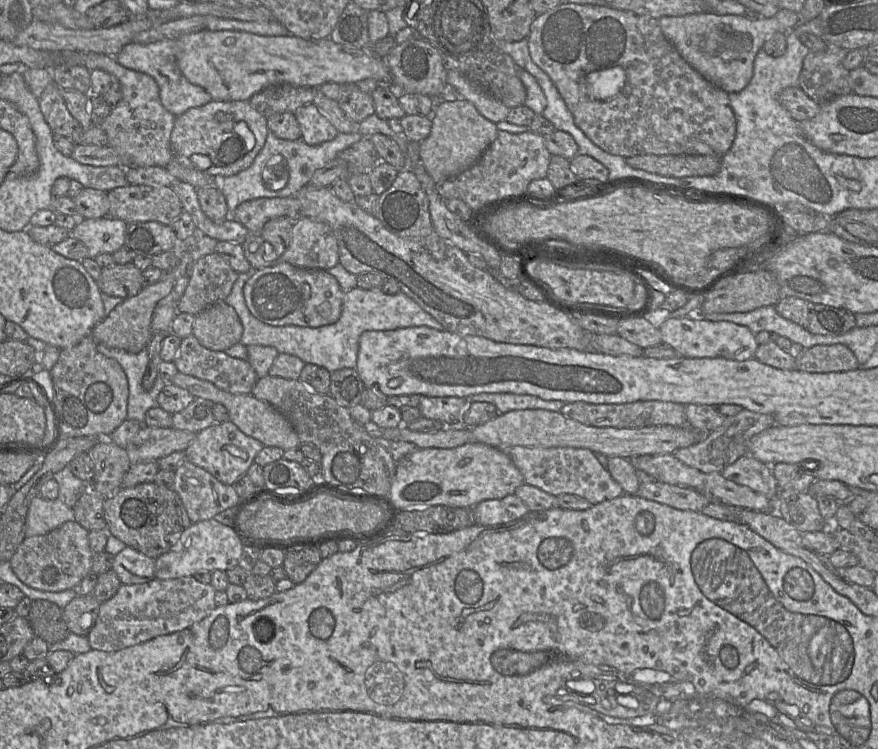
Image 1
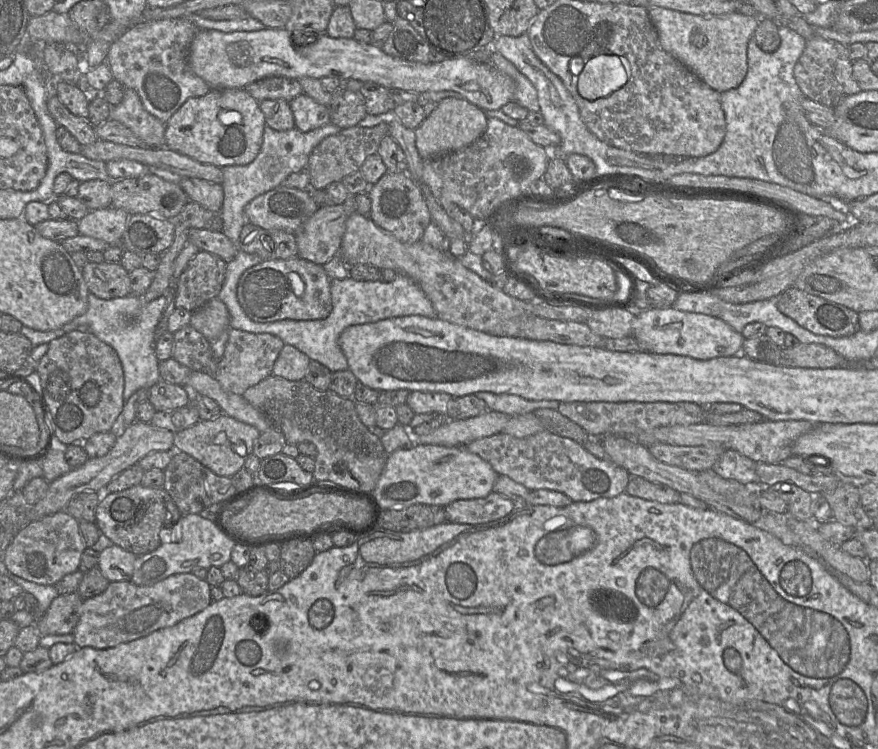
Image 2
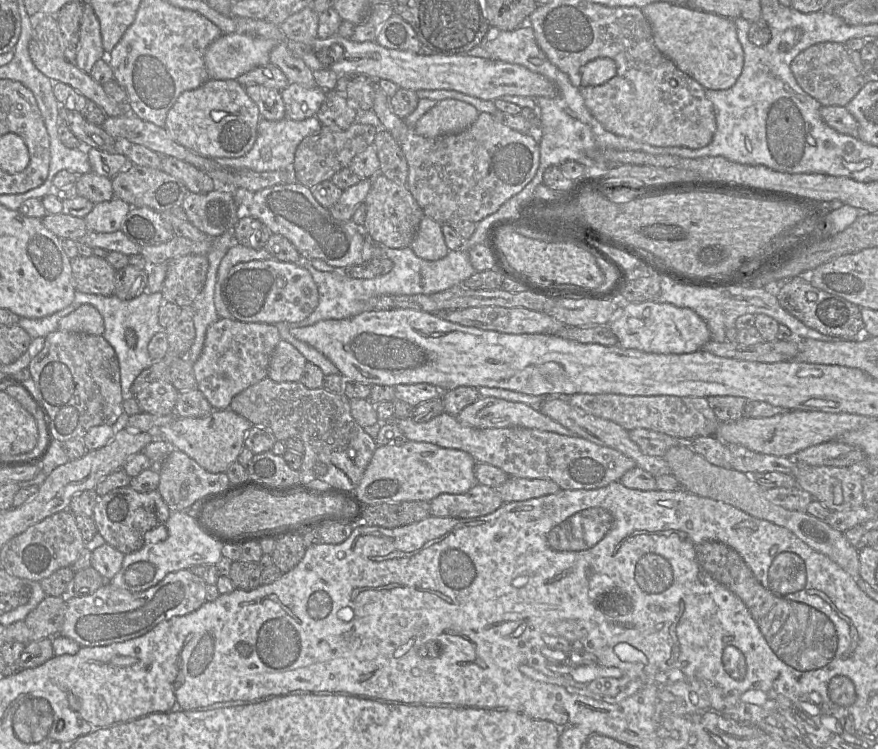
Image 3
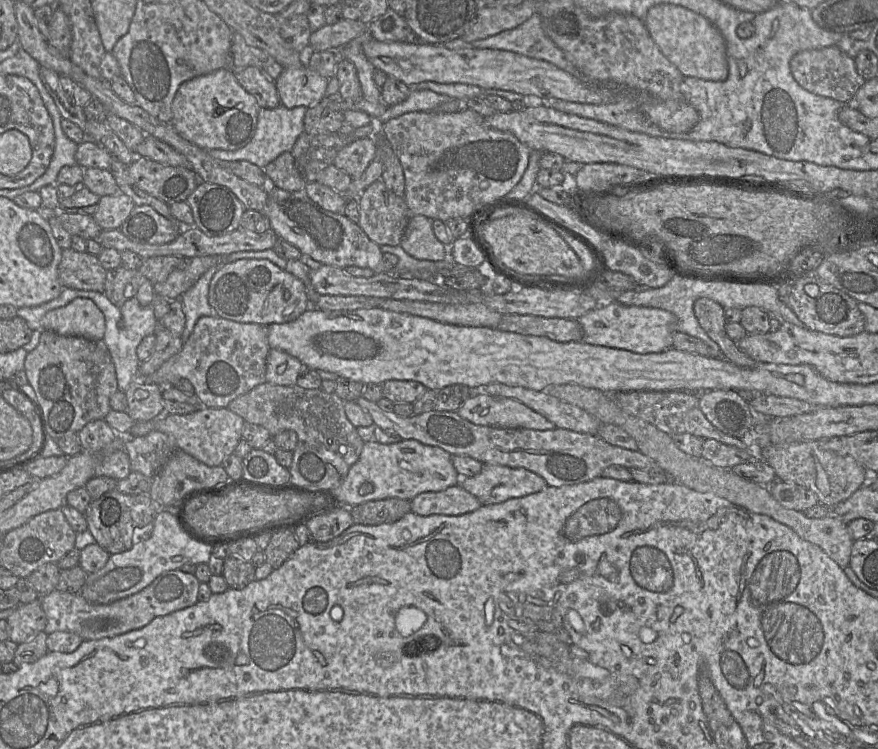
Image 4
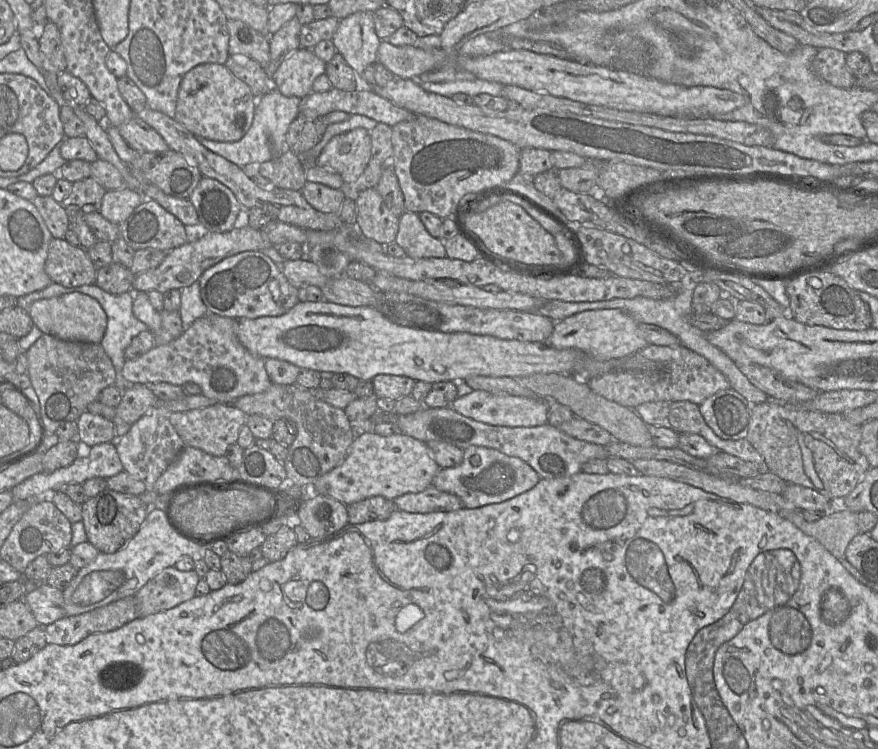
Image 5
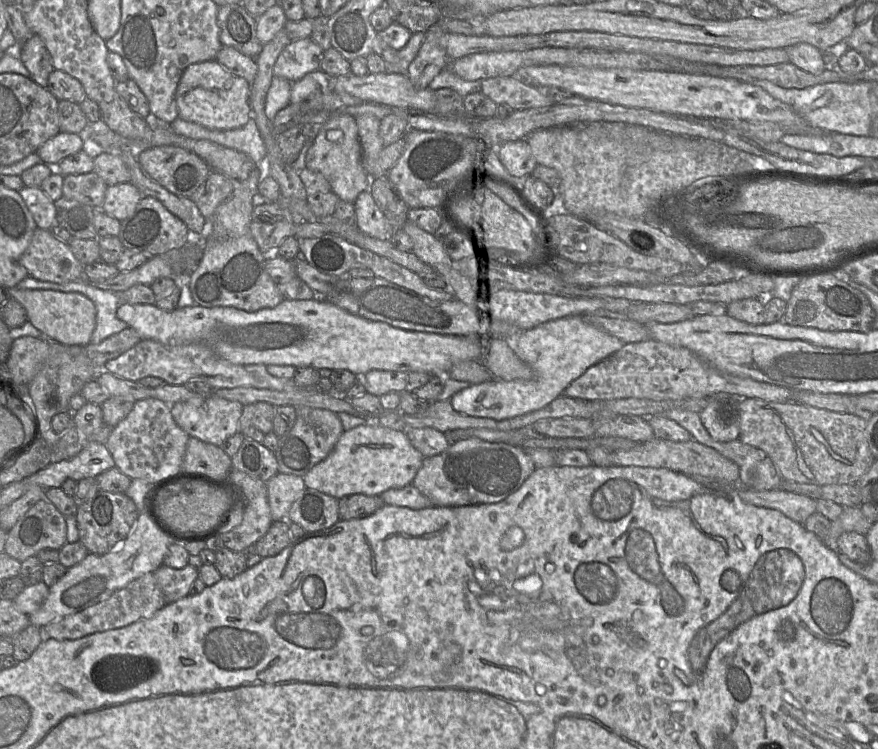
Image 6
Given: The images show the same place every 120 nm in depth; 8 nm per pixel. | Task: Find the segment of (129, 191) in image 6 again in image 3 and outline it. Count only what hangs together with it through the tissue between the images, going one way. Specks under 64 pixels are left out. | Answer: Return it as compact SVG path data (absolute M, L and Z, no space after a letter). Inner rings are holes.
M114 197L110 201L95 204L84 220L89 232L116 232L121 229L131 208L127 202Z

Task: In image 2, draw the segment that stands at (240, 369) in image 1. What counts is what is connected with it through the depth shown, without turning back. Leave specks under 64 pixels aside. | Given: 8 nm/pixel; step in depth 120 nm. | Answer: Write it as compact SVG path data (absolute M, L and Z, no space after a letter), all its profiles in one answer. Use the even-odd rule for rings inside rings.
M190 324L174 335L172 357L192 371L206 373L215 378L220 359L213 356L210 342Z

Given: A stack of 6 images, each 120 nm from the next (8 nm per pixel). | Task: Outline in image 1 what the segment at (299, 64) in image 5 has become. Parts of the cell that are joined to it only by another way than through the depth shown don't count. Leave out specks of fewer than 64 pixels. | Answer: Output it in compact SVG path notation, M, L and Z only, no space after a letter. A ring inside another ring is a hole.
M314 103L299 107L294 115L300 126L301 138L308 145L331 141L339 133L328 117Z

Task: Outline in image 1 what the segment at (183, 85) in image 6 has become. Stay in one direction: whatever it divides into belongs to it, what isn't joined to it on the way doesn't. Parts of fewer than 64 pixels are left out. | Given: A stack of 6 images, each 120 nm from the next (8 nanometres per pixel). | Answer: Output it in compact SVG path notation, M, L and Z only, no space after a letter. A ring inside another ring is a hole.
M211 100L176 116L171 132L173 158L183 166L223 178L247 169L265 144L267 118L249 101Z

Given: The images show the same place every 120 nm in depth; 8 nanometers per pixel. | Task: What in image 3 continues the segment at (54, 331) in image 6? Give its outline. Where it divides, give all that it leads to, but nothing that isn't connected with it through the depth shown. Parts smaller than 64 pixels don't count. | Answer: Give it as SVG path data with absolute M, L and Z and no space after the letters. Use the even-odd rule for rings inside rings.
M83 304L59 321L58 330L103 335L105 326L98 310L90 304Z

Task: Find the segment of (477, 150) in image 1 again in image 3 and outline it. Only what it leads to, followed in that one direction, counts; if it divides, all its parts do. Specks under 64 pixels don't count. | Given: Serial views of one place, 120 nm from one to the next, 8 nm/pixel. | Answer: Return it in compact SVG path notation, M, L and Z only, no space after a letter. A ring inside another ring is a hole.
M456 99L436 103L413 126L415 132L426 138L459 133L473 124L479 111L472 105Z

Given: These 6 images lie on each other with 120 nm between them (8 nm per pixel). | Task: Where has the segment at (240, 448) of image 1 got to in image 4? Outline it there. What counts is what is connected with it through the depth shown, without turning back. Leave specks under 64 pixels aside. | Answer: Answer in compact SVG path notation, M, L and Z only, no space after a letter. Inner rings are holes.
M226 408L202 409L184 415L166 413L161 417L146 422L136 422L129 430L134 437L145 436L152 431L158 431L172 436L177 448L185 451L207 466L220 466L225 458L233 454L242 439L242 429L245 420L238 414Z

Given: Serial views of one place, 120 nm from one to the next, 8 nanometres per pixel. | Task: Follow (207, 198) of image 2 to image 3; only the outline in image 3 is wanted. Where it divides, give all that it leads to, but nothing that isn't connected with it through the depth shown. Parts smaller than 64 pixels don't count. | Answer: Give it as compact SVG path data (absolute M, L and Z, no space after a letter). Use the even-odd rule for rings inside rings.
M162 156L162 170L180 179L191 193L206 194L219 185L208 173L194 165L171 156Z

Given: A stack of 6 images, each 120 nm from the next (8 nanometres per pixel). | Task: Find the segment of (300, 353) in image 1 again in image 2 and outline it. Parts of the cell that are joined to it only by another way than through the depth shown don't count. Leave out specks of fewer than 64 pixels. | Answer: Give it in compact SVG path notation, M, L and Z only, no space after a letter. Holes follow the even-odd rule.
M238 250L236 256L227 263L226 269L226 278L223 284L223 287L218 295L218 299L220 299L226 306L230 314L230 328L247 331L250 333L269 333L279 337L284 344L292 345L305 353L311 360L317 361L324 366L326 366L331 372L347 370L348 362L347 359L342 352L338 339L341 333L349 326L359 325L359 324L368 324L377 322L379 320L388 319L388 318L396 318L402 316L411 316L411 315L420 315L428 318L437 318L437 313L425 295L425 293L420 289L420 287L413 282L410 278L405 275L397 274L396 278L389 283L383 282L381 280L378 281L357 281L352 279L349 276L349 268L346 262L342 259L340 255L336 255L331 260L323 265L324 270L327 275L331 279L331 298L332 298L332 311L330 315L321 320L279 320L270 323L259 323L251 320L247 314L244 312L241 307L238 298L237 298L237 286L240 277L242 274L249 268L257 265L265 261L260 256L256 254L249 254L242 250Z

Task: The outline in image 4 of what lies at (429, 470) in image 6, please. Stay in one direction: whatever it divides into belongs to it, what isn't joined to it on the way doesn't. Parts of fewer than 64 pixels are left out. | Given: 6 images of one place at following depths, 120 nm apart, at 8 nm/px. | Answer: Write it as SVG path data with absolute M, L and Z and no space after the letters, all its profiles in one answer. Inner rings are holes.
M483 464L479 474L461 477L458 485L476 496L482 505L524 497L548 486L541 476L530 470L494 464Z

